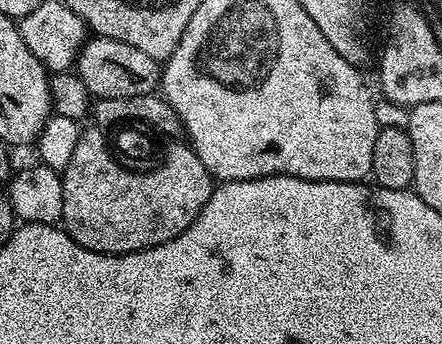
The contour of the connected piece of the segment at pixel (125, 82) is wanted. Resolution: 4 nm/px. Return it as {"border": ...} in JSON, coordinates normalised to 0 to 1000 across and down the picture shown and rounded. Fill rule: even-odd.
{"border":[[[201,110],[190,140],[181,145],[167,203],[195,247],[199,273],[219,291],[339,273],[351,267],[367,241],[364,186],[348,166],[339,166],[339,154],[321,154],[321,142],[303,142],[303,131],[265,113]]]}

